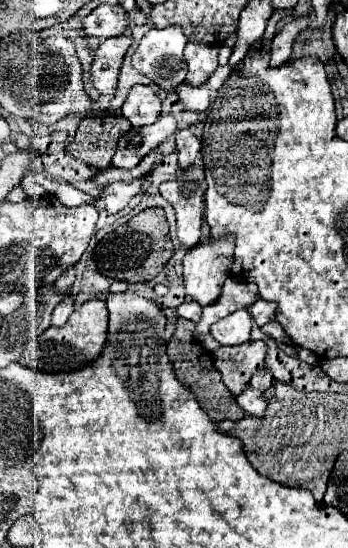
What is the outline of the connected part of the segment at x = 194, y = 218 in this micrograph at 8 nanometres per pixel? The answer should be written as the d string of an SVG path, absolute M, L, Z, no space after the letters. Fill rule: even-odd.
M191 165L189 169L177 171L173 181L161 183L161 195L173 205L177 217L177 239L183 249L193 249L201 237L203 221L203 193L207 189L201 167Z

